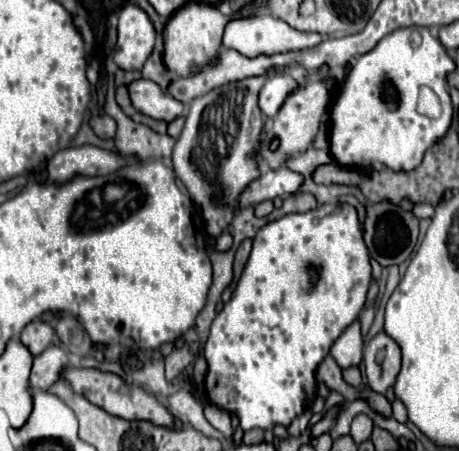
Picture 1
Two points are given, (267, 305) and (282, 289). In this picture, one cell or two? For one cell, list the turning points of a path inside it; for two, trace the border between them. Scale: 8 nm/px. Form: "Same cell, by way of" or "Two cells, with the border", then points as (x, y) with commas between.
Same cell, by way of (266, 304)

